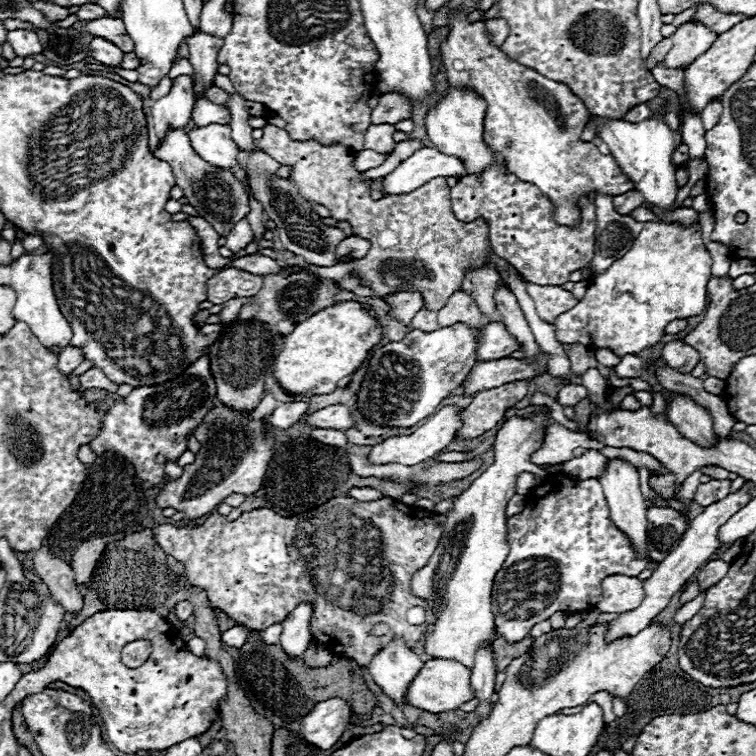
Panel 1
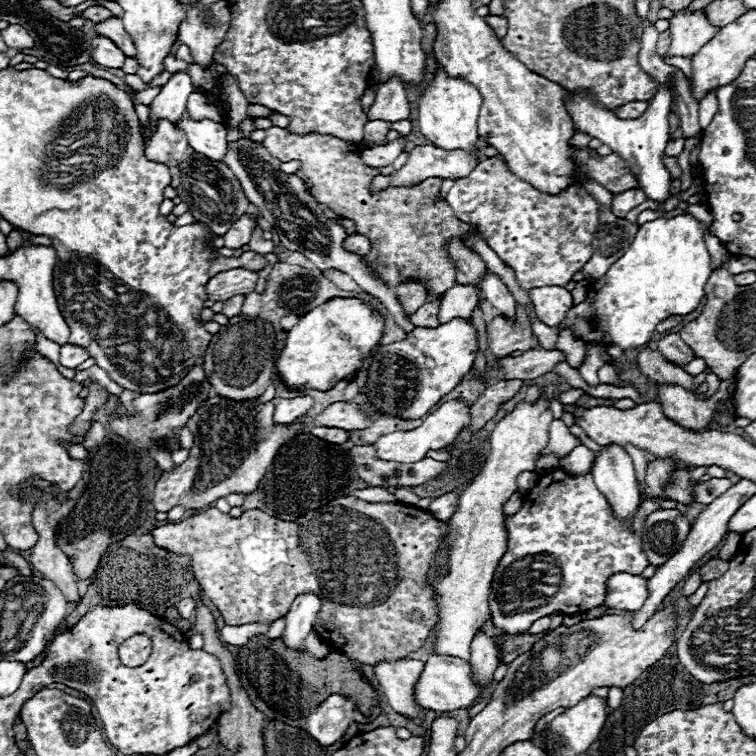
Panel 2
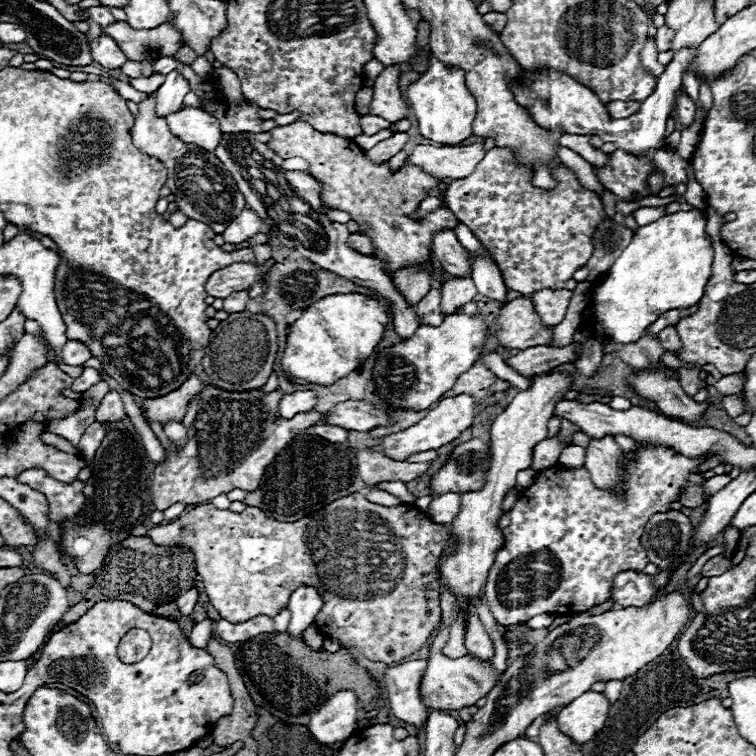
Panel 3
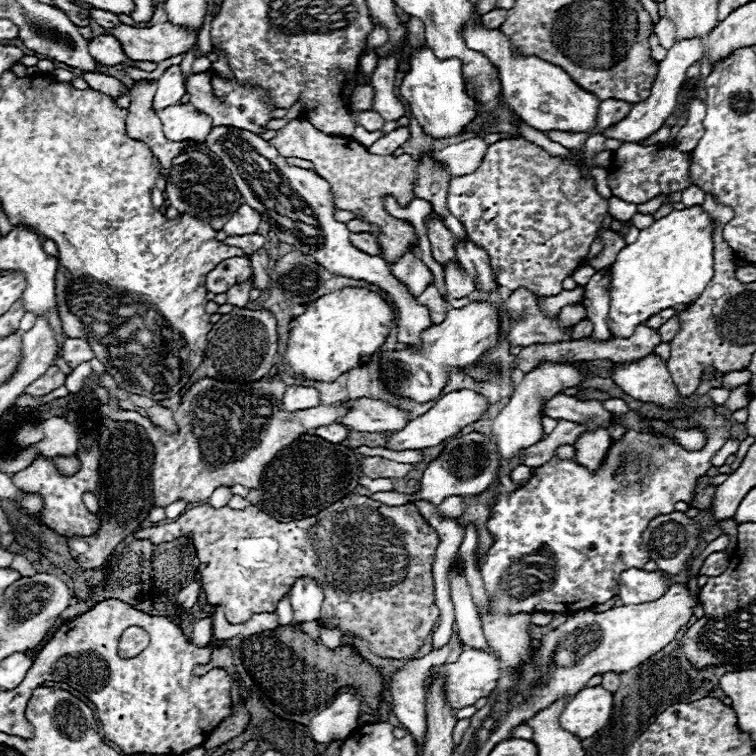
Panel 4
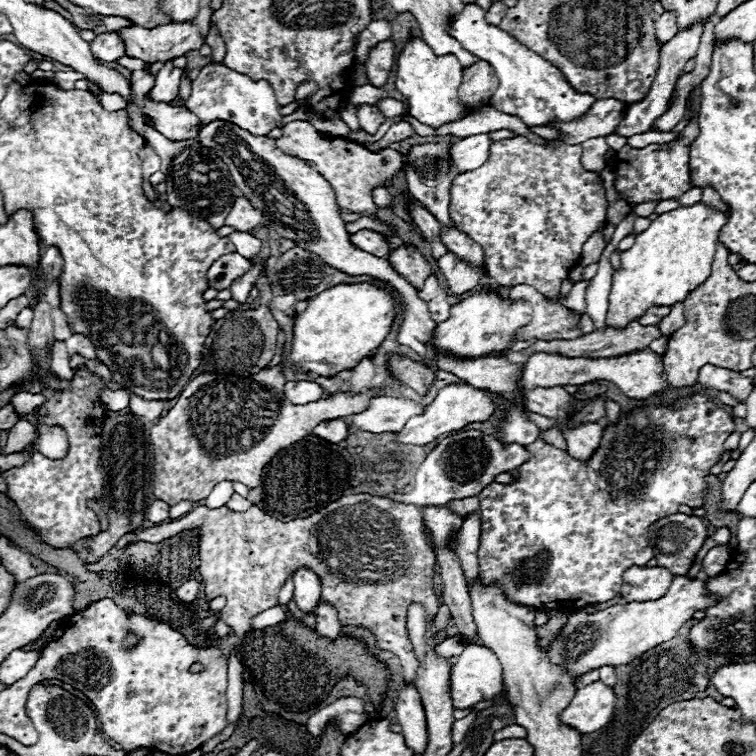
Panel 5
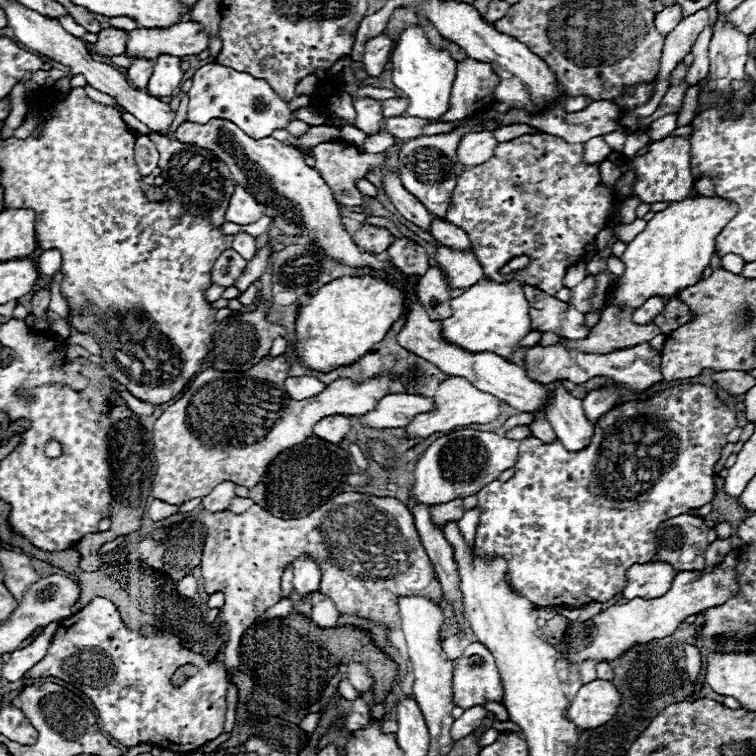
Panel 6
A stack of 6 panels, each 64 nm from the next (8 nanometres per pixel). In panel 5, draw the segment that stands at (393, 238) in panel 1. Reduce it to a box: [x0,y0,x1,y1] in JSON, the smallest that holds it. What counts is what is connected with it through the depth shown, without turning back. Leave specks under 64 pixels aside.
[276,120,408,218]

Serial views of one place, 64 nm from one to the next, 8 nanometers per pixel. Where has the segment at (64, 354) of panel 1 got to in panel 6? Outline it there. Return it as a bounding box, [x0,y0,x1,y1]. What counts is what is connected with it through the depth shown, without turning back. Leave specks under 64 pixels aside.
[66,332,100,356]

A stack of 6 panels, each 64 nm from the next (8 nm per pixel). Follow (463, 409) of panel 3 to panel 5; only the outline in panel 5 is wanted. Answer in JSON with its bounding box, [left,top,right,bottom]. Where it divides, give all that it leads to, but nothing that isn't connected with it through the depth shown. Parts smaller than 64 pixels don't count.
[396,384,494,446]

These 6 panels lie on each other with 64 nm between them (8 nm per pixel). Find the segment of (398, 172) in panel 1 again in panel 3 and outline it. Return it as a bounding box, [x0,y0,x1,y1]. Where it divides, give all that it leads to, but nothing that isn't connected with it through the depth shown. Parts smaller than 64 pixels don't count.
[410,144,484,180]

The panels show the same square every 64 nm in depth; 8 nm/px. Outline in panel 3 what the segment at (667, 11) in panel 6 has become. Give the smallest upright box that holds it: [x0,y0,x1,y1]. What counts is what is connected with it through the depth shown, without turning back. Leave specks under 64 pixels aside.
[656,26,674,52]

